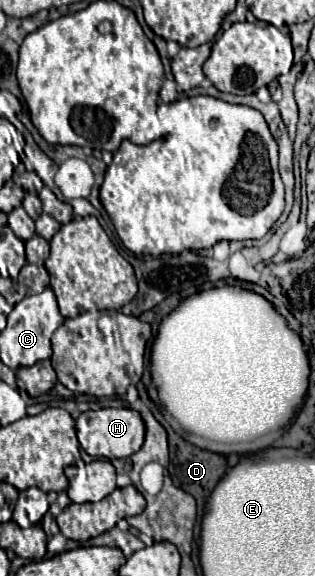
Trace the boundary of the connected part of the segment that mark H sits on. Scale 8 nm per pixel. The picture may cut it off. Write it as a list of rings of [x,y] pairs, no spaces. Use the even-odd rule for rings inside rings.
[[[102,408],[102,410],[88,410],[82,412],[76,420],[76,434],[80,446],[92,458],[128,458],[140,450],[144,444],[144,422],[136,410],[130,408]]]

